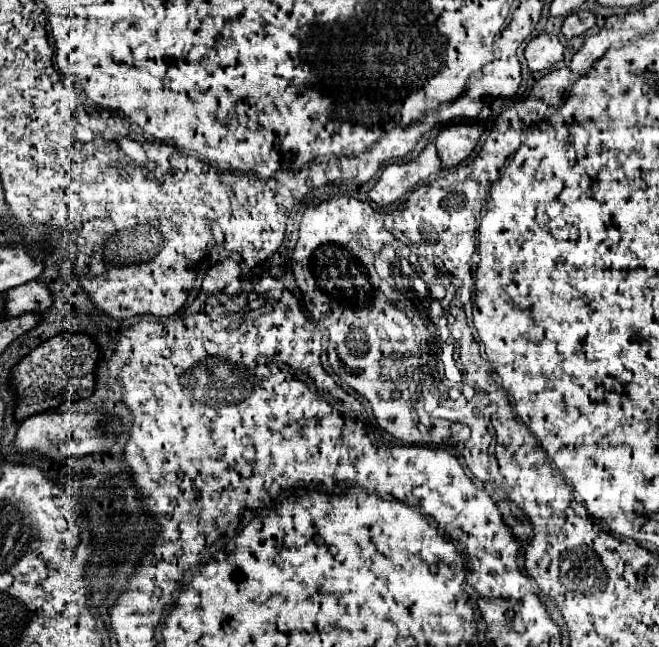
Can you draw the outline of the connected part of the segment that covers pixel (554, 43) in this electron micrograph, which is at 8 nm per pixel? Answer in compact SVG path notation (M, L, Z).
M543 33L531 39L525 47L525 59L531 71L545 71L565 59L565 47L555 35Z

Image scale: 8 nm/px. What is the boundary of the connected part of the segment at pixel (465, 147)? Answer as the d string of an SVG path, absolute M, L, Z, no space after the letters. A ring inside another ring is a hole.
M479 123L443 127L435 141L443 167L449 169L465 161L473 153L481 133L483 133L483 127Z

